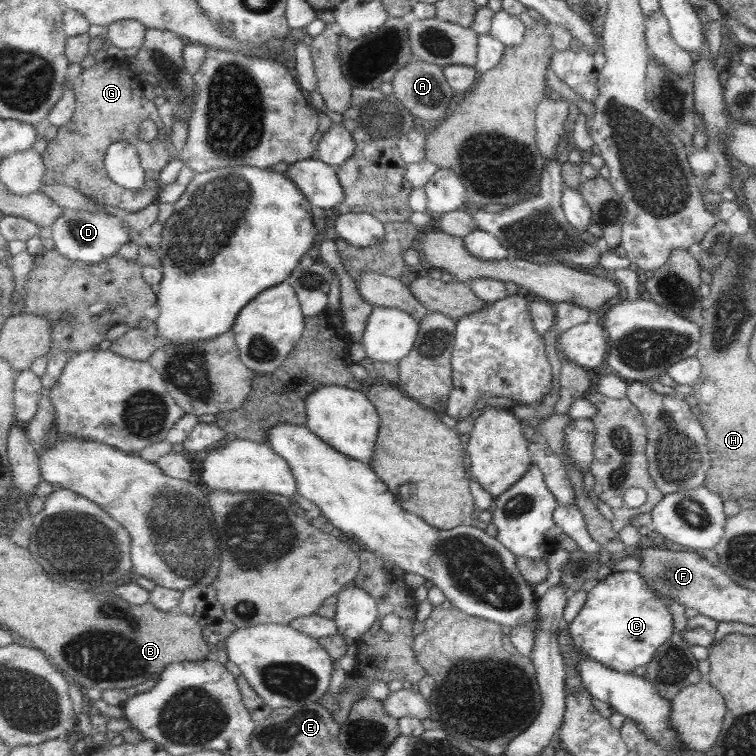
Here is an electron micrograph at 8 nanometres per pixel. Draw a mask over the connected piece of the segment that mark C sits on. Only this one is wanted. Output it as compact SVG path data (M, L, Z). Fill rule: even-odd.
M633 571L612 572L585 593L583 606L568 625L568 636L576 650L585 652L591 659L619 672L631 672L647 664L655 650L673 636L673 617L667 602L647 589L647 583Z

